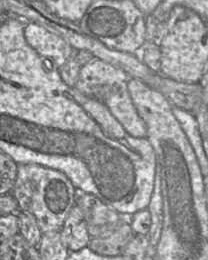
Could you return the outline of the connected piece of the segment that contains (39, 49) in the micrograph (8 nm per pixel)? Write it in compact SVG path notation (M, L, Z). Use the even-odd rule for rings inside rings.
M26 22L24 36L27 43L41 57L51 58L56 68L62 67L76 50L59 35L50 32L44 26L35 22Z

